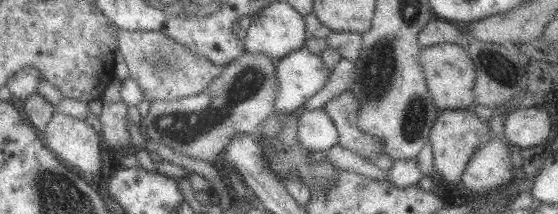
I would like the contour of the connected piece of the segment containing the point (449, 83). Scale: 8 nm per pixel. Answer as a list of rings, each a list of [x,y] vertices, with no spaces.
[[[453,43],[424,47],[420,50],[418,62],[424,73],[428,92],[438,110],[466,109],[475,103],[475,68],[472,67],[472,60],[468,58],[465,48]]]

